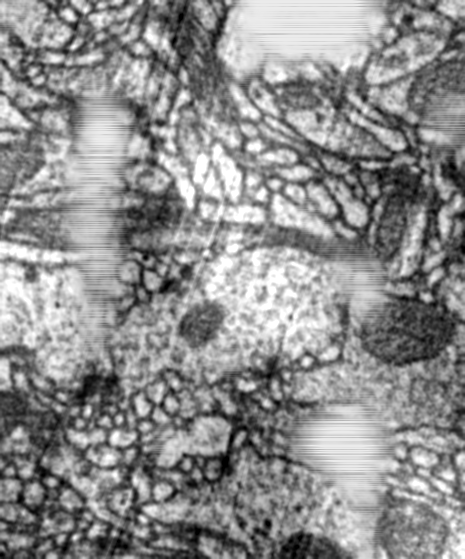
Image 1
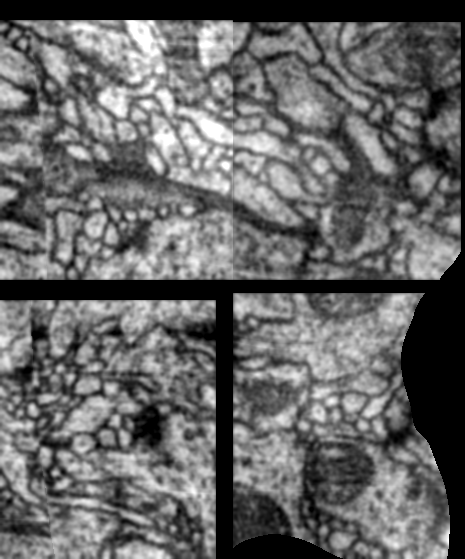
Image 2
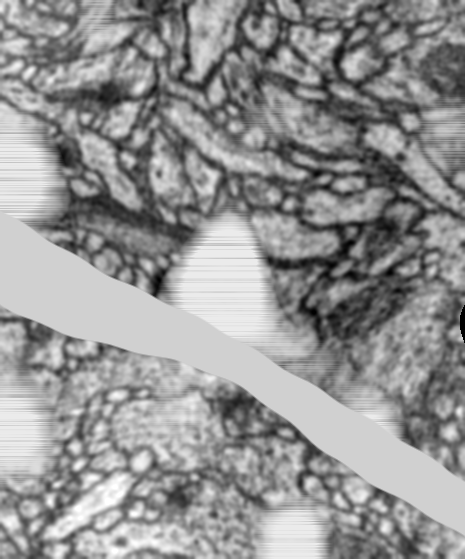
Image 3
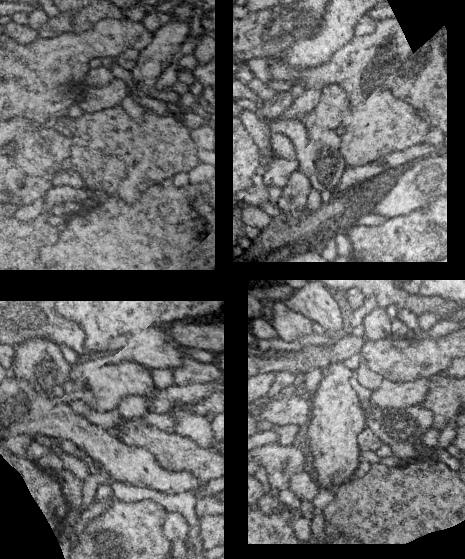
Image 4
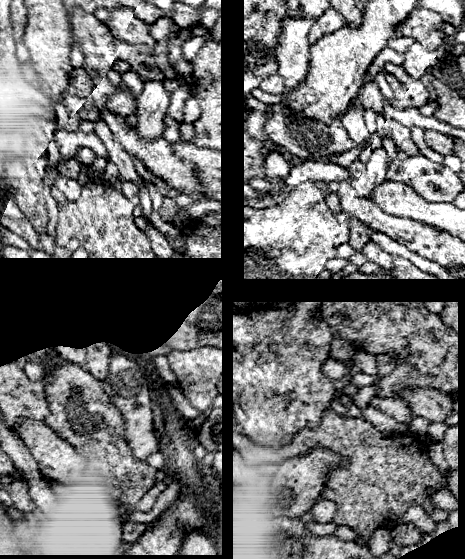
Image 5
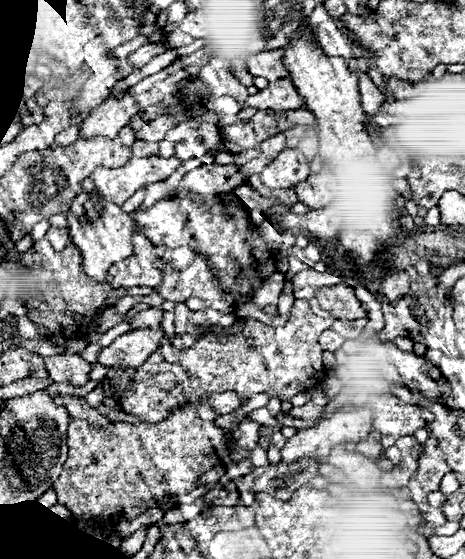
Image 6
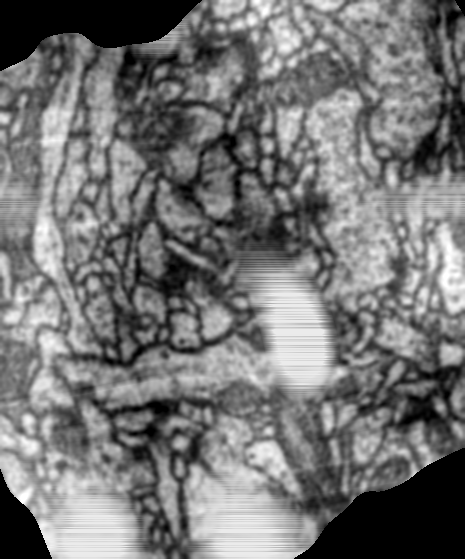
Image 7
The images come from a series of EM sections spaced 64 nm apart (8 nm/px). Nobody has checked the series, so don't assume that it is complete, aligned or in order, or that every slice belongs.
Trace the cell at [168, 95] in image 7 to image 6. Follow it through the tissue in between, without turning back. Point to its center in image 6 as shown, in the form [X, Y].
[58, 237]

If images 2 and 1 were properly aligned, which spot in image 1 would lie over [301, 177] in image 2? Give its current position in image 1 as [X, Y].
[345, 204]

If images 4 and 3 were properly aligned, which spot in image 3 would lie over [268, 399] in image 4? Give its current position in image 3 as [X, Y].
[255, 113]

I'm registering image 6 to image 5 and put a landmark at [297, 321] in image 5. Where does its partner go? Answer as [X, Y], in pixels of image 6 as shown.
[253, 295]

